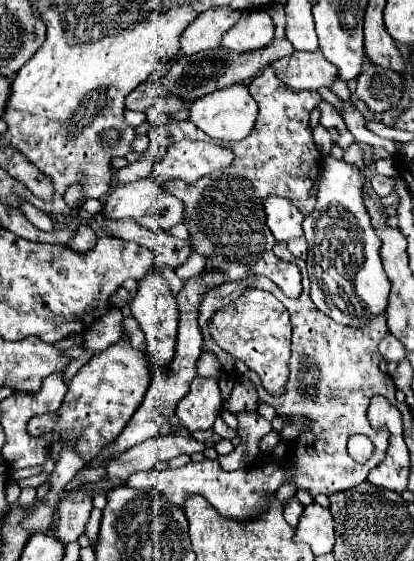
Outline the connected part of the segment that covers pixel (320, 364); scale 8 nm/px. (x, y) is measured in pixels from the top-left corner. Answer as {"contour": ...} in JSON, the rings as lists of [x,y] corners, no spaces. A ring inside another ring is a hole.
{"contour":[[[276,243],[274,255],[278,259],[292,261],[300,267],[304,291],[298,299],[288,299],[268,277],[260,275],[248,281],[250,287],[270,291],[274,297],[278,297],[288,309],[290,321],[292,321],[290,385],[286,393],[280,397],[268,395],[262,384],[256,390],[259,400],[272,405],[276,413],[288,423],[294,423],[298,419],[308,419],[306,429],[302,429],[302,435],[298,435],[290,443],[288,455],[284,457],[266,455],[254,461],[250,467],[236,469],[236,471],[224,471],[216,459],[204,459],[200,463],[190,461],[178,469],[138,471],[132,477],[128,477],[126,481],[128,487],[156,489],[176,507],[184,507],[184,501],[192,495],[202,495],[210,503],[210,507],[218,511],[218,515],[236,519],[236,521],[250,521],[258,517],[260,513],[268,511],[270,497],[274,497],[278,487],[282,487],[284,483],[294,483],[296,489],[304,489],[312,497],[320,493],[332,495],[332,493],[352,489],[364,483],[370,469],[374,469],[384,459],[384,449],[388,447],[388,433],[376,431],[368,425],[366,409],[368,409],[372,395],[376,393],[384,395],[392,403],[398,403],[394,397],[396,395],[394,379],[378,369],[378,363],[382,361],[378,343],[388,333],[386,317],[380,315],[376,317],[376,321],[372,321],[372,325],[364,325],[360,329],[352,329],[352,327],[332,321],[310,299],[310,281],[306,273],[306,261],[296,259],[288,251],[286,243]],[[356,433],[362,433],[374,439],[376,449],[366,465],[358,465],[346,451],[348,437]]]}

